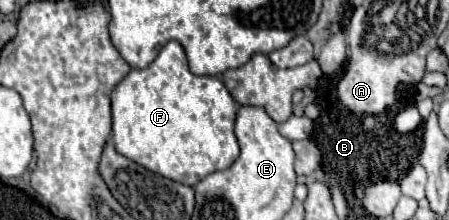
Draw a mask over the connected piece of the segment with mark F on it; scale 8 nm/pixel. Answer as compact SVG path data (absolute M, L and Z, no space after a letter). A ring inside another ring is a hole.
M175 40L167 42L151 66L143 70L131 70L113 90L113 142L115 150L125 158L145 166L147 170L161 174L169 180L195 186L211 172L229 168L239 156L239 142L233 134L239 104L227 92L225 84L217 78L199 78L189 72L183 46Z

